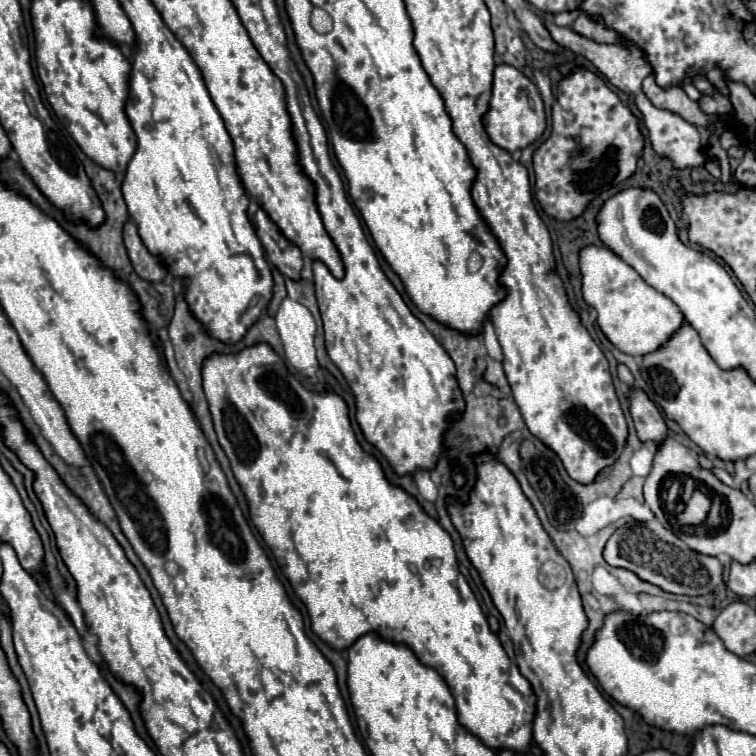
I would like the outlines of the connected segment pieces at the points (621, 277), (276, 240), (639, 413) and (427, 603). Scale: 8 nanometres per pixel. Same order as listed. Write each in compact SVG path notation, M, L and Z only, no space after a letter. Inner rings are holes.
M603 245L581 247L579 269L583 275L583 299L597 311L597 325L619 351L629 355L651 353L659 349L659 345L663 345L663 341L667 341L667 337L671 337L671 333L675 333L675 329L683 323L679 307L663 293L649 287L639 273L635 273L635 269L611 249Z
M263 207L251 215L251 223L261 239L261 245L265 249L265 257L271 265L279 269L281 275L299 281L301 279L301 269L303 269L303 253L297 245L287 241L279 227L269 219Z
M639 389L631 391L631 417L641 443L651 441L655 445L661 445L667 439L669 429L665 425L665 419L657 411L657 407L647 399L647 395Z
M257 343L253 347L245 347L235 355L211 353L203 361L201 375L203 375L203 391L205 391L205 397L207 397L207 403L209 403L209 411L211 411L211 417L213 417L213 425L215 425L219 445L227 453L227 457L231 461L231 469L235 473L235 479L239 481L239 485L241 485L241 489L243 489L243 493L249 501L251 521L257 527L257 531L261 533L261 537L265 539L265 543L271 547L281 571L291 581L295 593L305 603L305 607L309 611L309 617L311 617L313 631L323 641L327 641L333 649L349 647L357 637L361 637L367 631L375 631L387 641L407 645L409 649L413 649L413 653L417 655L417 659L423 665L433 667L447 681L453 697L455 697L455 703L457 703L459 723L469 733L477 735L491 749L513 749L517 753L527 753L529 745L531 745L531 737L533 737L531 727L533 727L533 715L535 715L535 695L531 693L529 681L521 675L514 661L507 657L507 653L503 651L497 635L491 633L485 614L477 603L471 587L467 585L465 577L459 571L453 541L451 541L449 533L433 517L429 517L421 509L421 505L417 503L417 499L413 495L409 495L403 487L393 485L385 477L381 463L373 455L369 455L361 449L361 445L357 443L355 431L351 427L351 421L349 421L349 407L343 401L343 397L339 397L329 387L325 391L311 391L311 389L303 387L303 383L299 379L291 377L291 373L285 367L285 361L267 343ZM435 559L441 561L439 567L433 565Z

